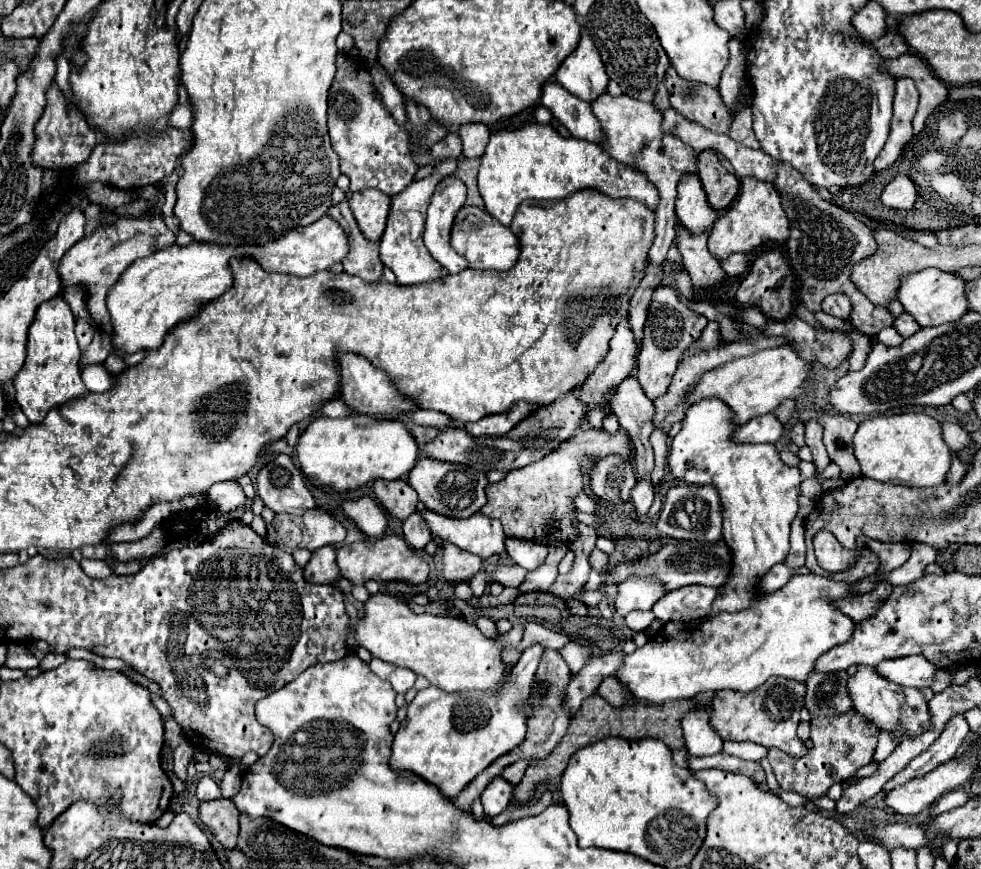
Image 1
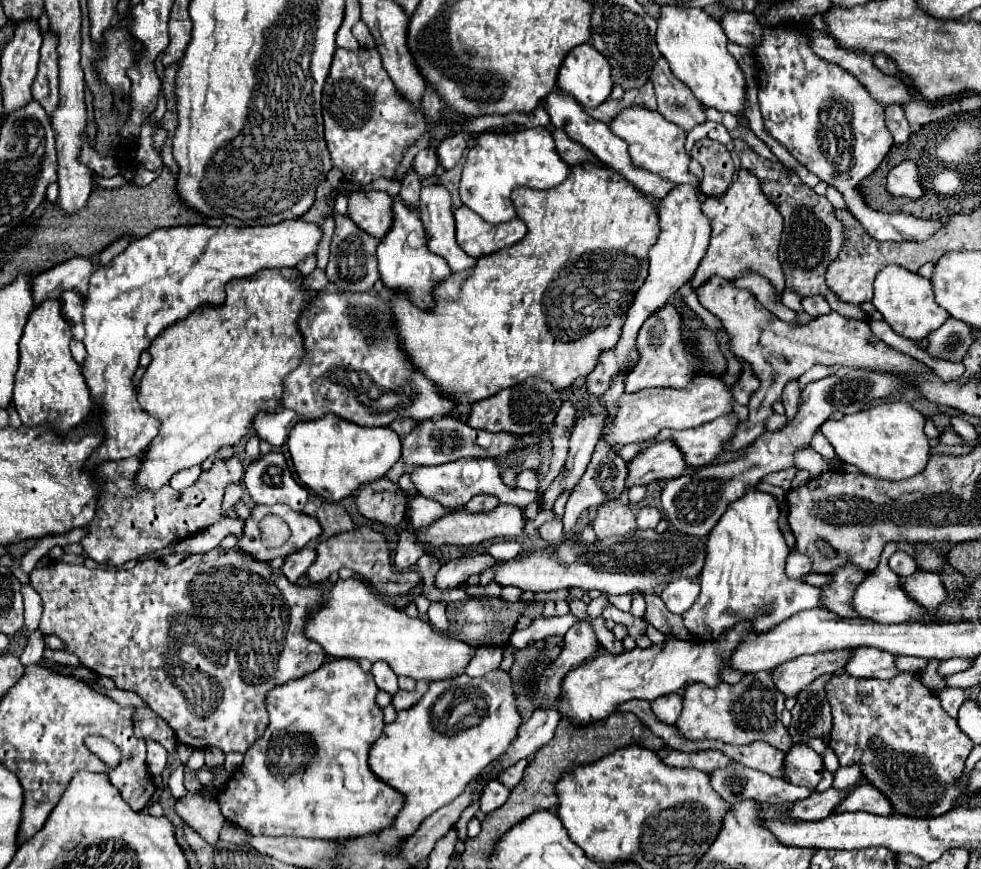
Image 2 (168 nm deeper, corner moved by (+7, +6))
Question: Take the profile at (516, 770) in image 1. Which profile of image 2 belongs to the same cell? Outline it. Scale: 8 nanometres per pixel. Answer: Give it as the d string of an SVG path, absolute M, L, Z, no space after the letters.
M519 760L517 764L513 764L513 766L509 766L505 772L501 772L497 780L501 780L501 784L505 784L505 786L511 790L511 788L515 788L515 786L521 782L525 766L527 766L527 760Z

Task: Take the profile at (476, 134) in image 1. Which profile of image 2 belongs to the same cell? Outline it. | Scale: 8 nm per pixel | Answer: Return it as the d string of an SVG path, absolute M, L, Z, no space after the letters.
M457 132L453 138L447 138L445 142L441 142L435 152L437 152L439 164L443 166L443 170L451 170L453 166L457 166L465 148L467 148L467 142L465 142L463 132Z

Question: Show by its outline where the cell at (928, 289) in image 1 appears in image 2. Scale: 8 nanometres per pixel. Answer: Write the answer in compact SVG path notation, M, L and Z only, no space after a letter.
M885 266L877 274L873 290L875 290L873 306L881 312L883 320L893 328L893 332L897 332L913 342L927 340L927 336L933 330L941 328L945 324L945 320L949 318L947 310L941 310L941 306L937 306L937 302L933 300L931 282L901 266Z

